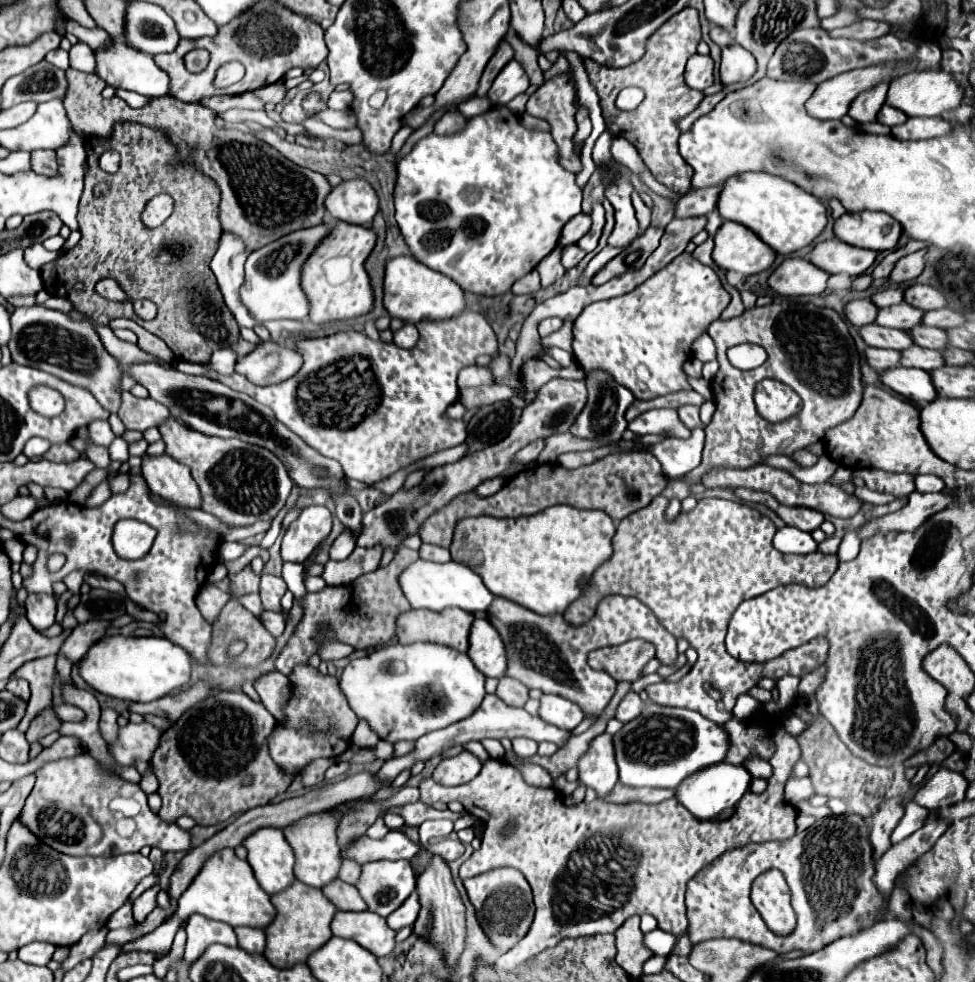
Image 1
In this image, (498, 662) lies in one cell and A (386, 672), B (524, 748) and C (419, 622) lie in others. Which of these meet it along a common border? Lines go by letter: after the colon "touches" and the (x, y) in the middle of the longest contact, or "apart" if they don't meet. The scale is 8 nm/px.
A: touches (474, 665)
B: apart
C: touches (468, 636)

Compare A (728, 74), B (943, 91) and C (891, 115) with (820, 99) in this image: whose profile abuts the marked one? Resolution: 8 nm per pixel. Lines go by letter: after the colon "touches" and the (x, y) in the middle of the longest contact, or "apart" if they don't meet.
A: apart
B: touches (900, 75)
C: apart

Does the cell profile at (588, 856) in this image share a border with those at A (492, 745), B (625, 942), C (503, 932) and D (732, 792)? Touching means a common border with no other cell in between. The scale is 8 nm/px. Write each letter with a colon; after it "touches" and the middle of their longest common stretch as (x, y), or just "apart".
A: touches (497, 759)
B: touches (626, 920)
C: touches (531, 894)
D: touches (690, 812)

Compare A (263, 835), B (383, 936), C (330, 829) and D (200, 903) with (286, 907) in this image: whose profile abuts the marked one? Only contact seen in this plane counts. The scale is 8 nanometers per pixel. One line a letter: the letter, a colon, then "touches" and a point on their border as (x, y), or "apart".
A: touches (282, 889)
B: touches (331, 923)
C: touches (306, 884)
D: touches (274, 909)

